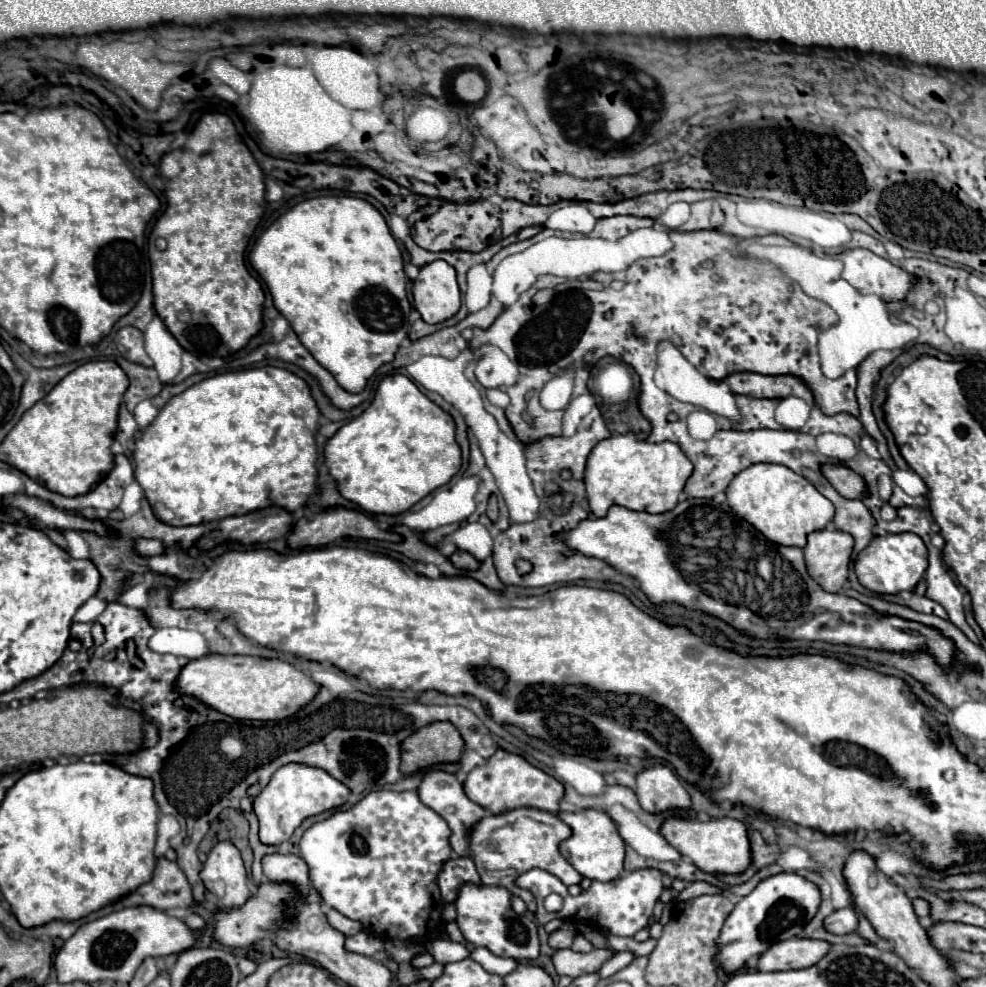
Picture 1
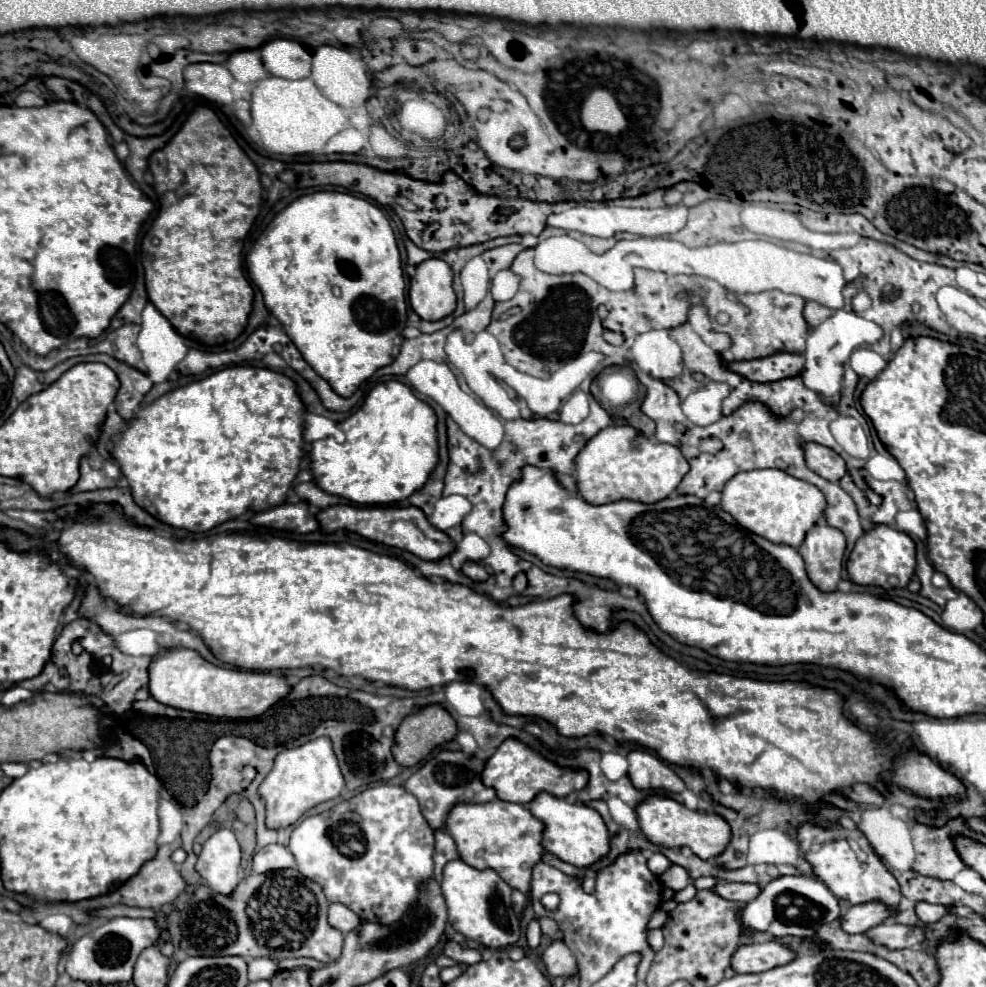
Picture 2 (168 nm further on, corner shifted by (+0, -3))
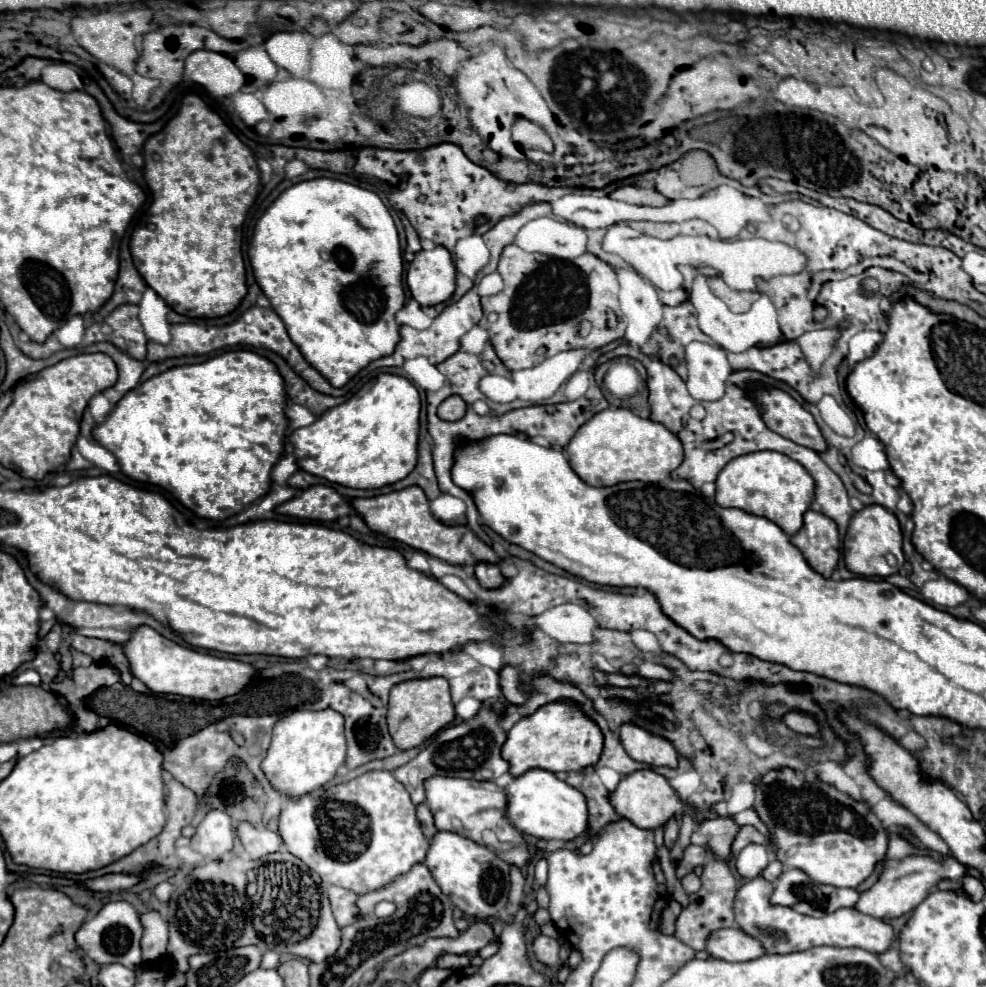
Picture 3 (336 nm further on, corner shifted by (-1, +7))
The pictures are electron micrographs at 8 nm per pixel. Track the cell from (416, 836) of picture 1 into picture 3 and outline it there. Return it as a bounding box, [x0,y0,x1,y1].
[278,770,430,896]

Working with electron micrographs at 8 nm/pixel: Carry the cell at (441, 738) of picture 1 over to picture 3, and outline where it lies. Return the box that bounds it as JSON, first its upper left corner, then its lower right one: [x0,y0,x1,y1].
[386,676,456,750]

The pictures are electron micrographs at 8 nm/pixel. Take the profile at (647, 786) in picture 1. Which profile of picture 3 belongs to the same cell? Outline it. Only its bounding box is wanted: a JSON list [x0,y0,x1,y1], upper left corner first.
[618,722,678,768]

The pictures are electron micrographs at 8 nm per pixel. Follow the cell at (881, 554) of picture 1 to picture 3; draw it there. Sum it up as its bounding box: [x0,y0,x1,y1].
[842,504,904,578]

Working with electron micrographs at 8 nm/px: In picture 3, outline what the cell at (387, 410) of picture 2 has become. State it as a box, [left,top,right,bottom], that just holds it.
[290,374,420,488]

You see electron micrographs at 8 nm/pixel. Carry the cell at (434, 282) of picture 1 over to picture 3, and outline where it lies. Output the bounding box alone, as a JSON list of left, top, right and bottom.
[408,246,456,306]

